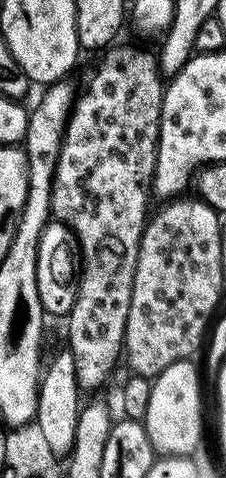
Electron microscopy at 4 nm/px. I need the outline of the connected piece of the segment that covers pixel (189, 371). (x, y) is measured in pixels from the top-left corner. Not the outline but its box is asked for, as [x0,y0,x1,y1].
[142,359,205,457]

